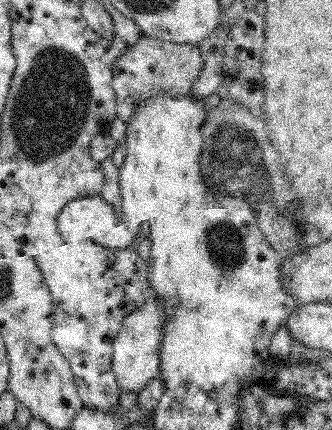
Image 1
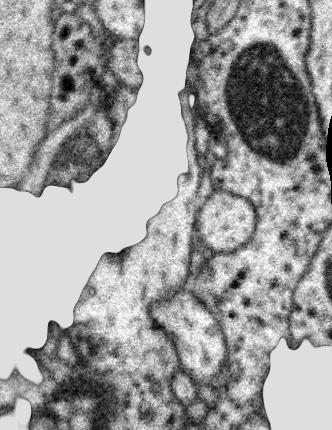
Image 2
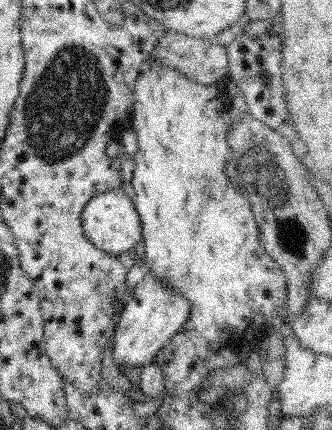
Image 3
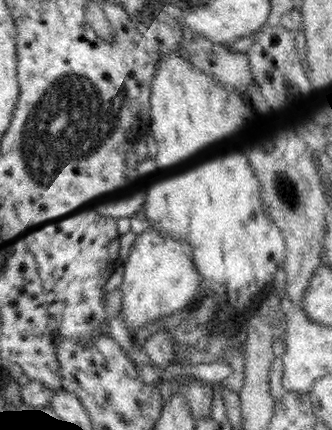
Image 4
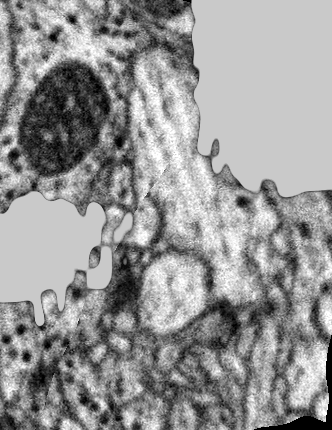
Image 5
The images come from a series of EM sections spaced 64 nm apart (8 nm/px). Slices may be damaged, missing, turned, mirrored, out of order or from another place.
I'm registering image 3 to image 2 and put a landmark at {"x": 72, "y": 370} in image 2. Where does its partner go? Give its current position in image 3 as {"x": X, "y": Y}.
{"x": 259, "y": 370}

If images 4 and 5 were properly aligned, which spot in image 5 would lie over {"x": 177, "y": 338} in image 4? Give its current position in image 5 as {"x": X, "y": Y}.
{"x": 180, "y": 354}

